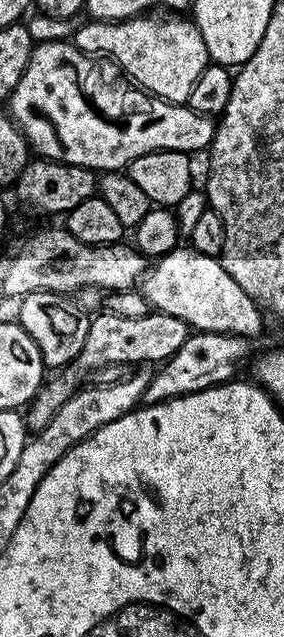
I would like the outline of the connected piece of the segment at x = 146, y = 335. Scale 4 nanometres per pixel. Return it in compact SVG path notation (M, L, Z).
M153 311L149 315L93 315L89 320L89 332L83 341L83 349L77 354L73 362L60 368L53 380L51 378L41 384L34 396L27 404L24 412L26 428L36 433L55 417L55 409L67 401L86 382L87 376L97 367L109 362L123 362L132 365L149 365L145 363L164 364L183 345L183 341L191 334L191 329L179 317L164 315L161 311Z

